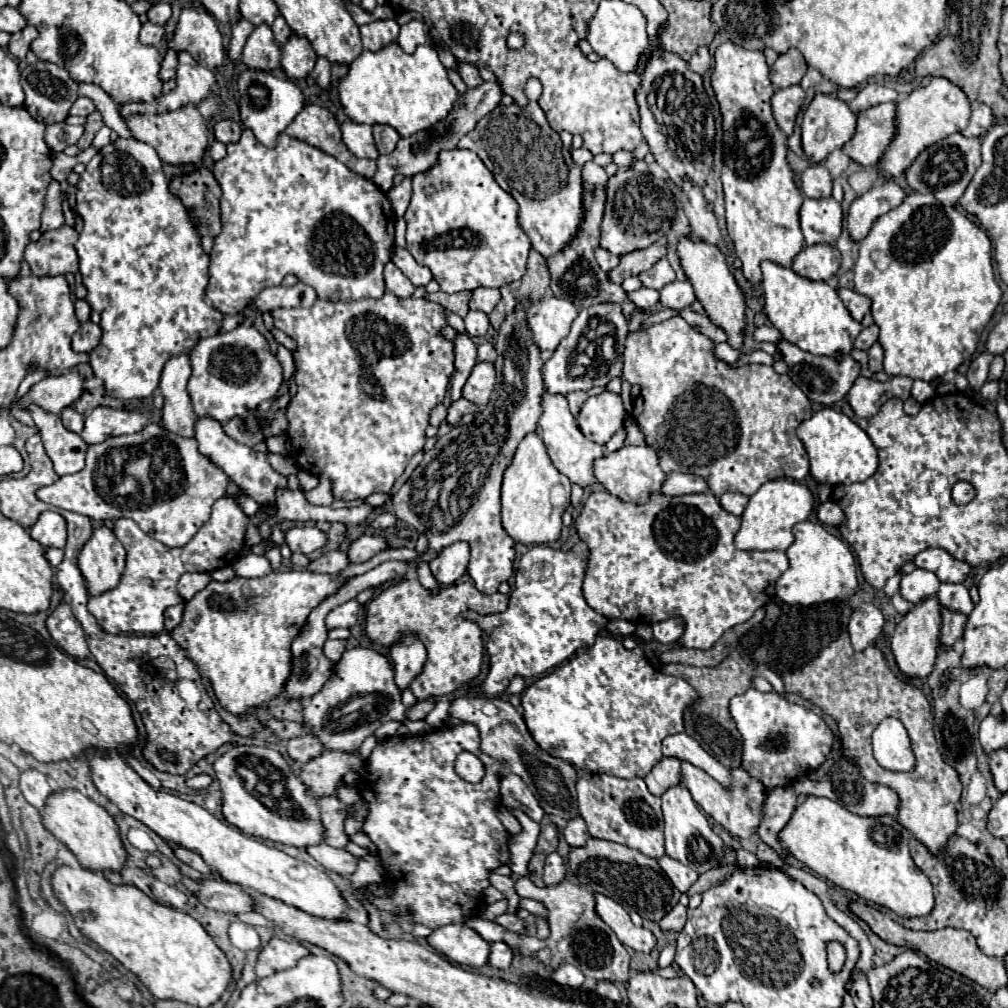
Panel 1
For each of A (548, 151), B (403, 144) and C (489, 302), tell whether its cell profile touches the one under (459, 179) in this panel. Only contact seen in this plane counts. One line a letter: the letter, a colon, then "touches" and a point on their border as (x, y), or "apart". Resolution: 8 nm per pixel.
A: touches (501, 189)
B: touches (435, 162)
C: touches (487, 287)

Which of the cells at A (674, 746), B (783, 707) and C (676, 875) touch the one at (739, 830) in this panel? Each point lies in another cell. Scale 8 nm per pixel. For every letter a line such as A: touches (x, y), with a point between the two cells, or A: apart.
A: touches (710, 775)
B: touches (755, 777)
C: apart

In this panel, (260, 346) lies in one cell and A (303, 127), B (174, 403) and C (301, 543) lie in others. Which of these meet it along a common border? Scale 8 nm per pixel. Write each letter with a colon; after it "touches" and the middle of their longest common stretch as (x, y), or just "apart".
A: apart
B: touches (186, 388)
C: apart

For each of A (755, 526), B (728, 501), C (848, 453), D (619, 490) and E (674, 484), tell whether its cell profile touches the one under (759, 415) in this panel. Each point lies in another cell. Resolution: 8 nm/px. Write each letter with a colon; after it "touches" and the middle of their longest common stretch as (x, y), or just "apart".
A: touches (775, 479)
B: touches (734, 491)
C: touches (803, 442)
D: touches (658, 456)
E: touches (695, 475)

